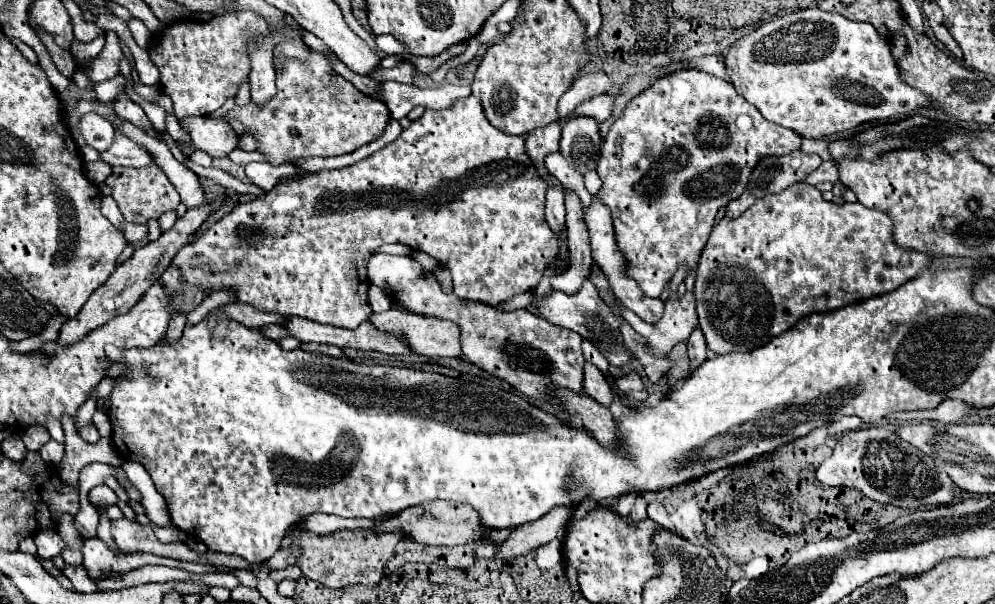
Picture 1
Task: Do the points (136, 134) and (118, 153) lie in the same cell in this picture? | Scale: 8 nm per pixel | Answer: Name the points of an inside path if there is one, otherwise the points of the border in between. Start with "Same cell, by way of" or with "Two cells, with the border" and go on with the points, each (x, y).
Two cells, with the border (119, 128), (132, 141), (147, 147), (147, 150), (151, 152), (152, 157), (155, 159), (154, 165)

